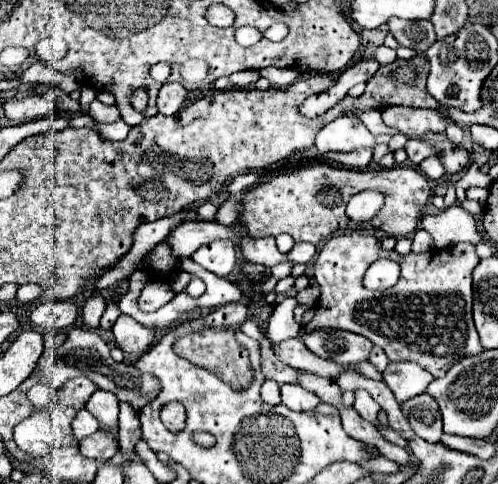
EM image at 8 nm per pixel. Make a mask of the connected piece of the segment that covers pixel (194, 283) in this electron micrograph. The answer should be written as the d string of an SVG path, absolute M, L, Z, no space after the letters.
M194 276L194 278L190 280L190 284L184 288L184 292L186 292L188 296L192 296L192 298L200 298L200 296L204 294L204 290L206 290L206 286L204 286L204 282L202 282L198 276Z

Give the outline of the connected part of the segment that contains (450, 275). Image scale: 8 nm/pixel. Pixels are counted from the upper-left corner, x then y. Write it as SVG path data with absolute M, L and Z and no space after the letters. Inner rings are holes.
M348 232L342 236L332 236L324 242L316 262L314 262L314 278L320 286L320 300L318 300L318 310L312 322L308 322L302 330L300 336L308 330L314 328L340 328L340 330L352 330L354 334L366 336L370 342L380 346L390 362L416 362L422 368L426 368L434 378L442 378L450 366L466 356L474 356L482 352L478 332L472 322L472 268L476 268L478 262L474 254L472 244L462 244L468 246L470 252L466 256L466 262L452 262L452 248L444 252L424 252L424 254L406 254L400 256L398 252L386 252L380 246L380 240L372 234L362 234L362 232ZM376 258L390 258L400 264L400 280L396 286L384 290L384 292L372 292L362 286L362 276L368 270L370 264L376 262Z

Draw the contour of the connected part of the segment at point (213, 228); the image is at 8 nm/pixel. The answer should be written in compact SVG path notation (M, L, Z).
M188 220L182 222L166 236L166 244L176 258L188 258L196 252L202 244L218 240L218 238L234 238L238 232L238 224L234 226L220 226L216 222L202 222L202 220Z

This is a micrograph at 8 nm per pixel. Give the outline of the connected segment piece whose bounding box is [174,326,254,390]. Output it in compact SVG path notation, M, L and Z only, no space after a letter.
M208 326L198 332L192 332L188 336L182 336L174 342L174 352L180 358L186 358L196 366L202 366L202 368L214 372L222 382L230 384L234 390L244 390L254 380L249 353L236 342L232 328L210 328Z

